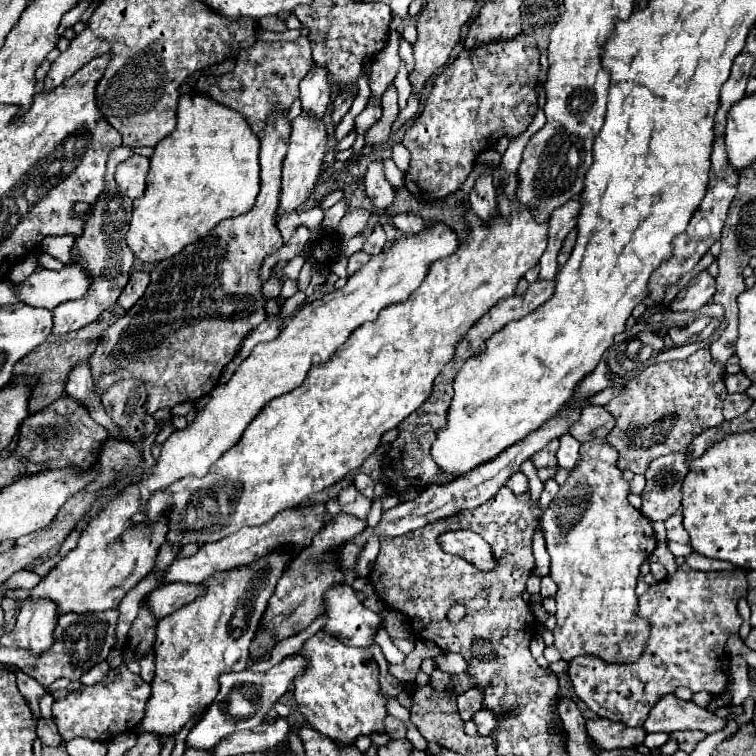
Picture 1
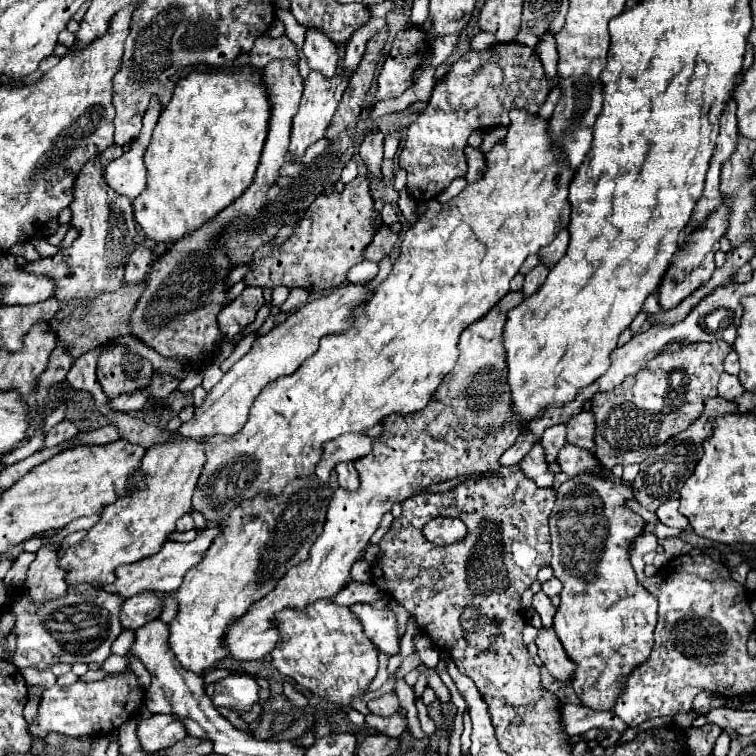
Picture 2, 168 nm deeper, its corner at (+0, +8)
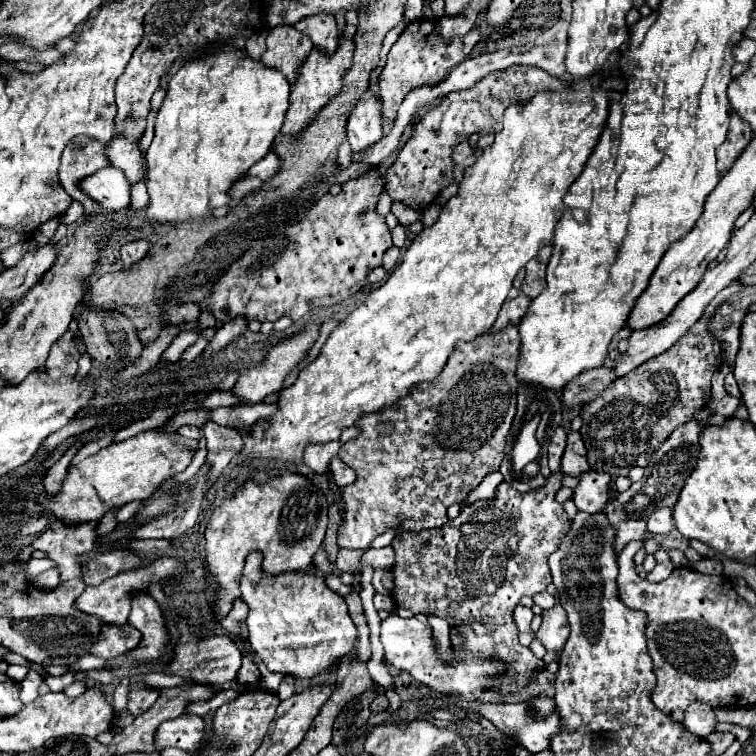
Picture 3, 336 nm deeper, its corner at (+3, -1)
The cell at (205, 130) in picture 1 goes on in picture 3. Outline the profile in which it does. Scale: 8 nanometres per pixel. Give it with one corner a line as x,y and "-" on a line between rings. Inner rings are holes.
235,47
215,49
199,59
187,61
169,81
165,101
157,115
157,131
147,149
147,189
151,203
147,219
159,223
183,223
189,217
211,215
211,209
231,201
229,187
259,159
267,155
281,129
289,107
289,81
279,69
265,67

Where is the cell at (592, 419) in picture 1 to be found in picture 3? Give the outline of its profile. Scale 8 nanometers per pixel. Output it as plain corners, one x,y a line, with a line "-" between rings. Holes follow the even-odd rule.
577,431
569,433
569,437
567,437
567,447
565,447
565,455
561,461
561,471
565,475
575,477
575,479
579,479
583,473
591,471
591,467
587,463
587,451
585,451
583,439

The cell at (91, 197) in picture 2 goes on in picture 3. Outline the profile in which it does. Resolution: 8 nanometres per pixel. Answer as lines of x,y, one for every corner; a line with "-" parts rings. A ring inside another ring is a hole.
79,137
75,139
75,143
81,143
81,149
73,149
71,145
67,145
67,149
63,151
59,181
73,199
83,203
87,215
95,215
101,211
101,207
95,205
95,201
89,201
87,195
83,195
83,191
79,191
79,181
95,173
97,169
107,167
109,163
107,163
107,157
103,155
101,141

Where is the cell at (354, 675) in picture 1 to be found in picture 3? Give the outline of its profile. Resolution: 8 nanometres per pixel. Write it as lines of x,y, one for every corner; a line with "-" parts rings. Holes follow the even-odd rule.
251,551
239,579
239,591
241,591
241,599
249,607
249,617
245,621
247,629
251,627
249,643
271,671
289,673
295,679
313,679
317,675
329,673
331,663
335,659
341,659
347,653
355,653
357,629
349,617
347,603
341,595
337,595
327,587
323,577
315,573
303,573
303,571
263,575
263,553

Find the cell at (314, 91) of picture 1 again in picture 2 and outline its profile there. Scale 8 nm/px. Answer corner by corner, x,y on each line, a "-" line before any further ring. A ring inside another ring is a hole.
308,30
302,50
310,70
320,72
324,78
332,78
336,74
338,48
328,38
322,38
322,34
316,30

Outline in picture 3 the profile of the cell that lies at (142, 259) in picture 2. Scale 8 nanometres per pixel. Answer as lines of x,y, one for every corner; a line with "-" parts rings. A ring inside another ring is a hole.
137,239
131,243
125,243
121,247
121,261
123,267
131,267
133,263
137,263
139,259
143,259
143,255
147,255
149,249
149,241
147,239

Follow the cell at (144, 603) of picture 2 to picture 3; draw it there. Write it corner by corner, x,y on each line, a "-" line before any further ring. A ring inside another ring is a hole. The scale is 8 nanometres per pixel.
103,625
99,639
91,645
89,653
103,659
113,659
117,655
123,655
135,649
139,641
141,641
141,633
131,625
123,625
123,627

